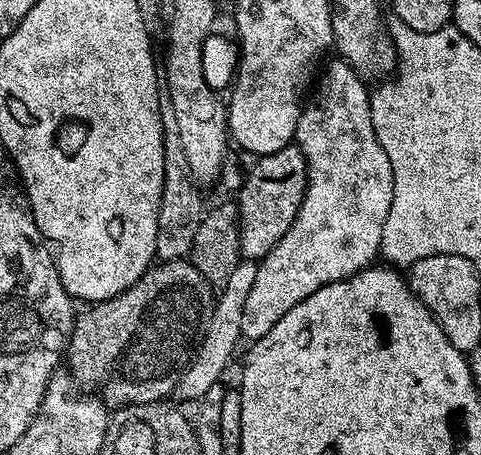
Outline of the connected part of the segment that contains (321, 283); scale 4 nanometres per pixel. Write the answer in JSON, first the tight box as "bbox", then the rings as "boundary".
{"bbox":[240,60,394,342],"boundary":[[[330,60],[327,61],[328,69],[319,73],[314,91],[303,105],[296,127],[294,143],[302,150],[308,167],[308,185],[302,206],[282,242],[278,242],[278,246],[274,246],[274,250],[270,250],[270,254],[256,264],[258,278],[254,278],[254,290],[250,290],[246,306],[242,309],[240,335],[248,342],[258,341],[270,334],[278,318],[310,294],[369,267],[375,261],[372,259],[377,259],[382,226],[386,226],[386,214],[390,214],[390,202],[394,202],[394,170],[390,166],[390,158],[386,158],[386,150],[382,150],[382,142],[378,142],[378,134],[374,134],[369,85],[345,60]]]}

